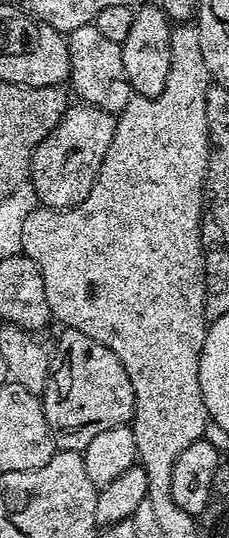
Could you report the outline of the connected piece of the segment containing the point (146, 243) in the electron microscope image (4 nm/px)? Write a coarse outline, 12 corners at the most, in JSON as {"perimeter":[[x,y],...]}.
{"perimeter":[[194,24],[90,196],[22,251],[134,384],[168,478],[209,422],[206,92]]}

